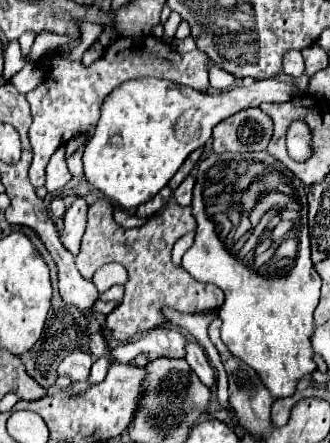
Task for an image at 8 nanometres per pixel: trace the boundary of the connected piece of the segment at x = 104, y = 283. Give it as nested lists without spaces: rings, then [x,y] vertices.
[[[108,263],[95,272],[91,281],[97,287],[97,291],[103,293],[103,291],[107,291],[113,285],[125,285],[127,271],[119,263]]]

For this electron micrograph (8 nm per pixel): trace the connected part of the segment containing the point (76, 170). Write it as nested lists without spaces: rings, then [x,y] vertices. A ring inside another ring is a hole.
[[[79,147],[73,155],[67,157],[67,165],[69,165],[71,175],[83,175],[83,161],[81,161],[81,157],[83,157],[83,147]]]

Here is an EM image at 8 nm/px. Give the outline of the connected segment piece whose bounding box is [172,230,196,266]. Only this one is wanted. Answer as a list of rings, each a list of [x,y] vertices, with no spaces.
[[[193,230],[189,232],[188,234],[184,235],[182,238],[180,238],[172,249],[172,260],[173,262],[180,266],[181,260],[187,249],[189,249],[194,241],[196,231]]]

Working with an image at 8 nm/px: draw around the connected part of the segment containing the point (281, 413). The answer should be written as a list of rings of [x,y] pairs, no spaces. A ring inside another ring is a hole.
[[[277,399],[273,403],[273,409],[271,409],[271,419],[273,419],[273,425],[277,427],[284,426],[291,413],[291,399]]]

